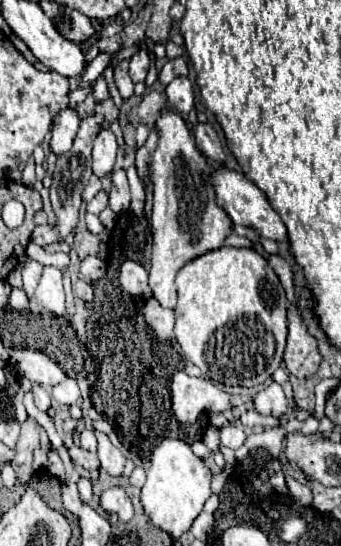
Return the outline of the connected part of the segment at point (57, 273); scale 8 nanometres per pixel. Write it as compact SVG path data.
M46 267L42 279L36 287L38 303L52 311L54 315L64 315L64 287L62 287L62 271L56 267Z

